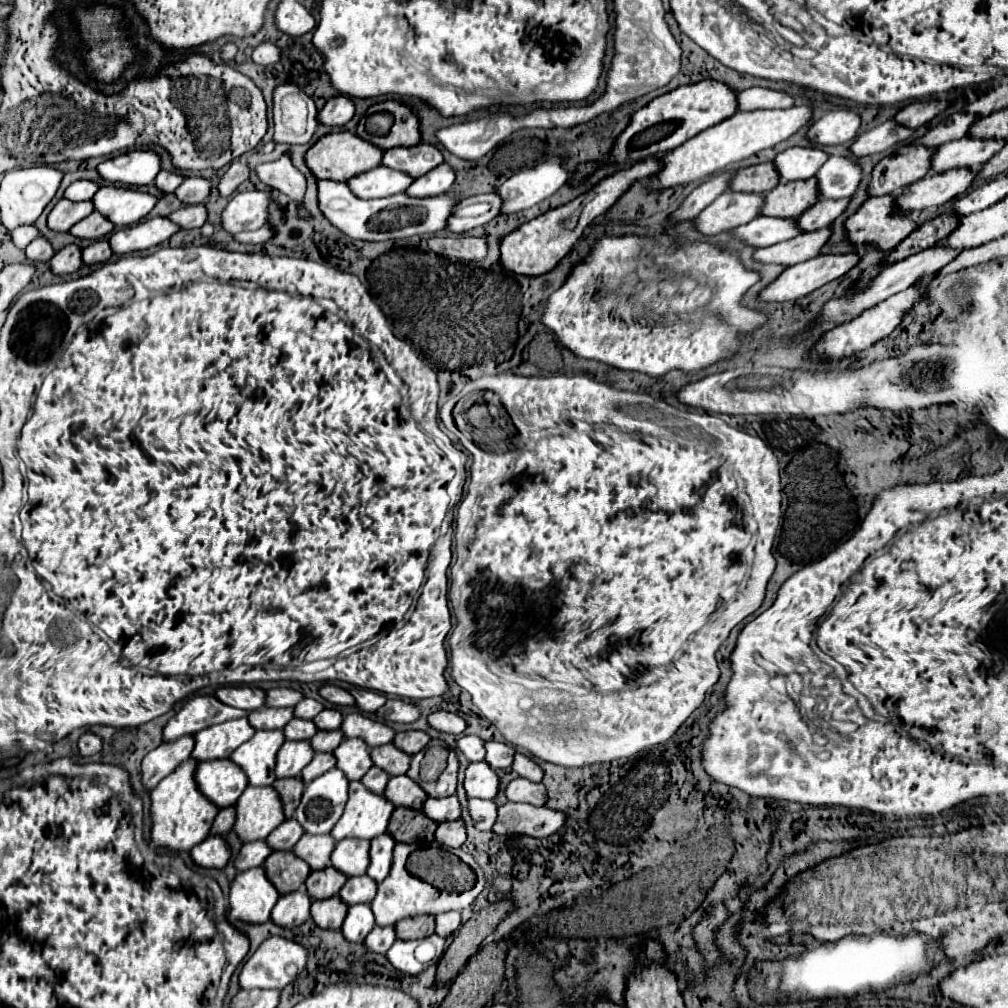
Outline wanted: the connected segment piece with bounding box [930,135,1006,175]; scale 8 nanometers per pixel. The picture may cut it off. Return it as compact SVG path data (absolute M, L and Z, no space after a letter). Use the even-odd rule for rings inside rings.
M968 135L966 139L944 143L942 147L938 147L938 151L934 151L930 159L930 175L946 173L950 169L978 171L978 167L982 167L986 159L990 159L994 153L1002 149L1002 143L1006 141L996 141L996 139L980 141L980 139L970 139Z

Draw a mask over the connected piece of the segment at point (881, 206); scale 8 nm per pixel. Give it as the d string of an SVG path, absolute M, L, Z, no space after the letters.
M892 195L866 199L864 205L844 221L852 245L872 245L880 251L894 249L914 227L914 221L896 211Z

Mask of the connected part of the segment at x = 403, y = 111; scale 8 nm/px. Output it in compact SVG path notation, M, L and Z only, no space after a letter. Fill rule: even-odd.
M388 103L388 105L382 105L382 107L384 107L384 111L394 113L394 125L392 125L390 133L386 137L368 135L366 129L364 129L364 119L360 119L360 123L356 127L356 135L366 139L368 143L376 145L382 151L392 149L392 147L418 145L420 143L420 131L418 131L418 119L414 117L414 113L400 103Z

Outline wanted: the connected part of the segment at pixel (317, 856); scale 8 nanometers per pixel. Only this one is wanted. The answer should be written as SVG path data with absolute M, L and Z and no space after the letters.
M304 835L294 845L294 855L298 855L302 861L310 865L312 871L326 869L330 865L330 853L334 849L334 839L330 835Z

